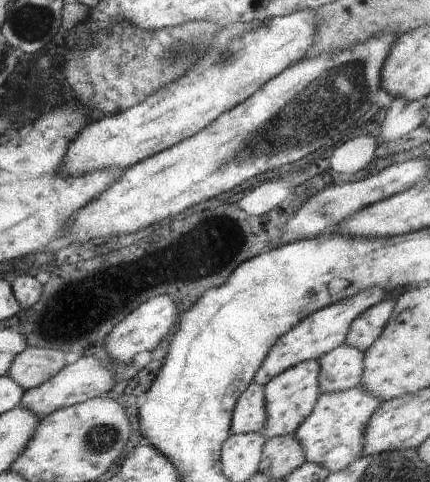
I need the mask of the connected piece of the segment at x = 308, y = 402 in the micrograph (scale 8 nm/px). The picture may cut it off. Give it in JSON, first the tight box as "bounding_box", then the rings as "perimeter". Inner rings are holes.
{"bounding_box":[258,360,320,441],"perimeter":[[[308,360],[288,368],[264,386],[266,420],[258,433],[265,441],[281,436],[293,436],[303,421],[310,416],[320,395],[319,371],[319,363],[316,360]]]}

